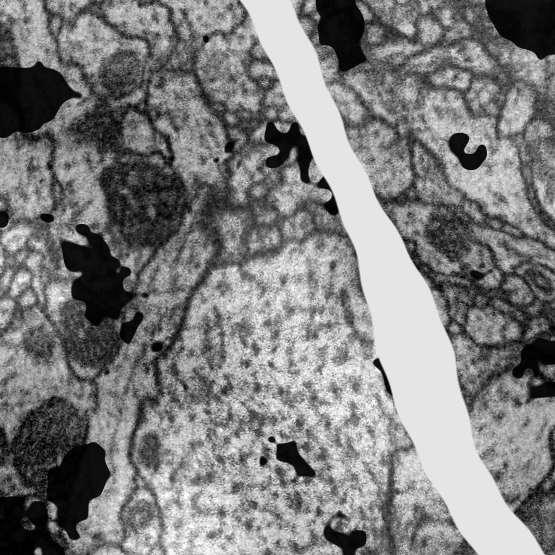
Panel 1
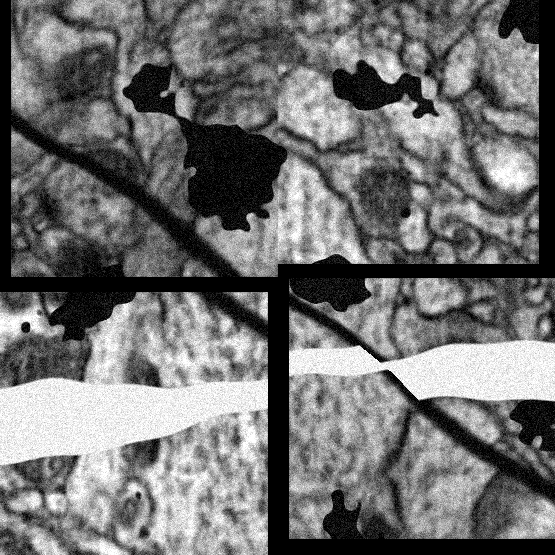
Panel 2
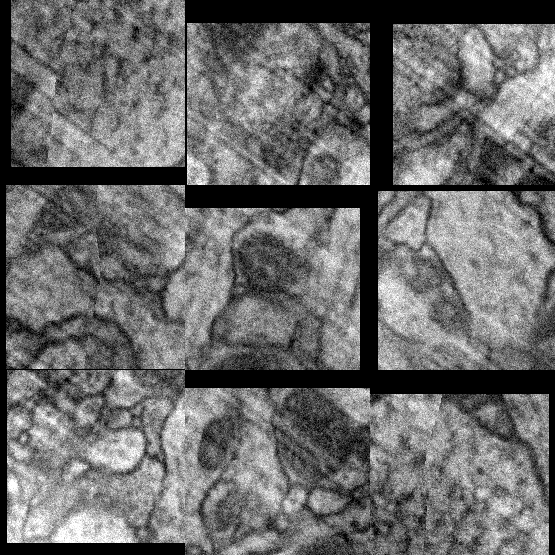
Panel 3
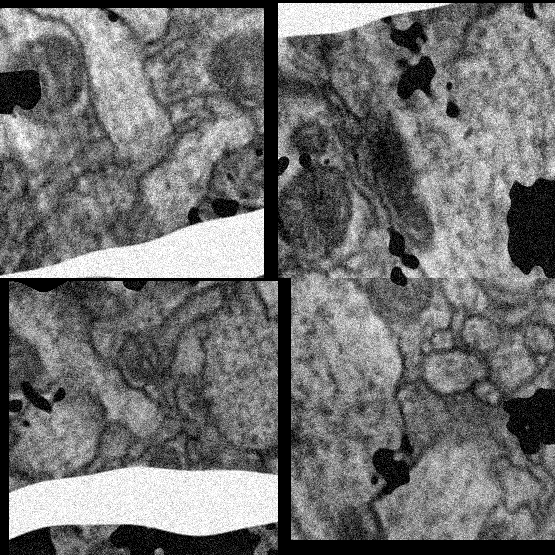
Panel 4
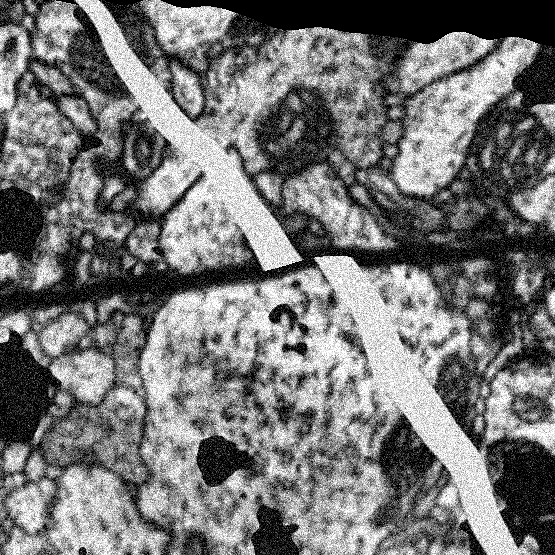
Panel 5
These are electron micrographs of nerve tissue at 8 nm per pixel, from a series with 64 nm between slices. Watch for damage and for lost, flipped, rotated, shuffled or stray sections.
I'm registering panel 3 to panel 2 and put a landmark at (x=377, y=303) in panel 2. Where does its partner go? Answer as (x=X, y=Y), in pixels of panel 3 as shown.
(x=184, y=458)

